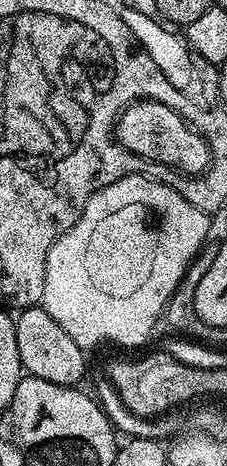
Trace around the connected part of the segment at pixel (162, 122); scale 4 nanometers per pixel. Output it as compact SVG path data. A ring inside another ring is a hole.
M140 99L130 102L120 114L113 133L119 144L124 145L129 152L173 169L176 173L202 175L211 166L211 148L206 137L178 110L170 109L160 101Z

